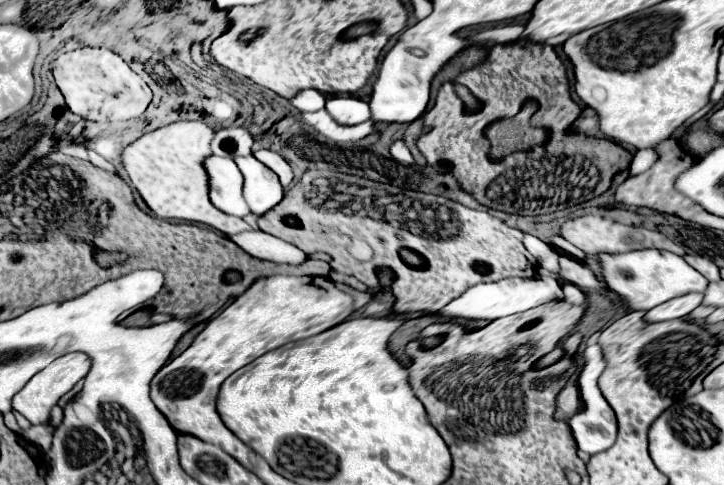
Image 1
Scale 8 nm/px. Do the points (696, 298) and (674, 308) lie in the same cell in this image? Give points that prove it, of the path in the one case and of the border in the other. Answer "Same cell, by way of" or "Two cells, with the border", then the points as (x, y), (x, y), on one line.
Same cell, by way of (677, 304)

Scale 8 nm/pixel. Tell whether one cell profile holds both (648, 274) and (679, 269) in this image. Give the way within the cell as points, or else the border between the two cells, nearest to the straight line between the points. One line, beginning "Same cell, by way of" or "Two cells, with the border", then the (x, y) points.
Same cell, by way of (651, 263)

